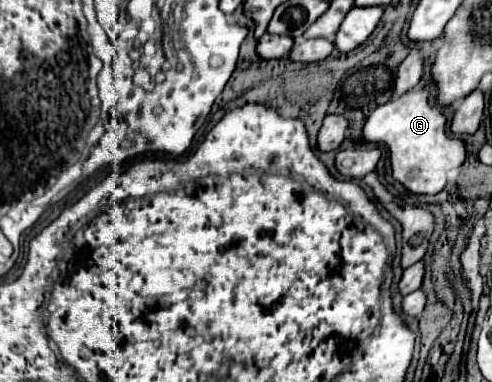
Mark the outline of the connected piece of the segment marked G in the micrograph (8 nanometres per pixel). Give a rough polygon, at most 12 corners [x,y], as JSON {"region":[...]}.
{"region":[[419,86],[377,106],[363,138],[391,152],[393,178],[437,194],[465,142]]}

